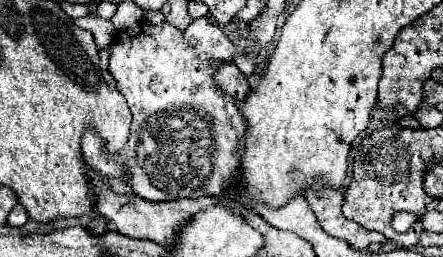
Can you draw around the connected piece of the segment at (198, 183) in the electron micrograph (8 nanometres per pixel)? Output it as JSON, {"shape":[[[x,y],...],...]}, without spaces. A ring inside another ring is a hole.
{"shape":[[[197,18],[193,20],[183,32],[179,32],[177,28],[173,28],[169,22],[163,22],[159,26],[153,26],[153,32],[143,32],[143,26],[137,24],[133,28],[129,28],[127,32],[123,32],[123,40],[117,38],[115,42],[109,44],[109,70],[113,74],[113,78],[117,80],[119,84],[119,92],[123,92],[129,108],[131,108],[131,114],[133,114],[133,122],[131,122],[131,134],[129,134],[129,142],[127,146],[117,152],[117,154],[109,154],[107,150],[107,142],[103,138],[99,138],[97,130],[87,130],[83,132],[81,136],[81,150],[85,152],[85,164],[95,170],[97,174],[105,176],[105,178],[117,178],[117,180],[123,180],[131,186],[131,190],[137,194],[137,196],[143,196],[145,200],[151,200],[151,202],[159,202],[159,200],[177,200],[177,198],[201,198],[201,196],[221,196],[221,192],[225,188],[229,188],[235,178],[237,178],[237,168],[239,168],[239,158],[243,154],[243,146],[245,146],[245,120],[241,116],[241,112],[237,110],[237,102],[227,96],[225,92],[221,92],[213,80],[213,66],[215,62],[221,62],[221,60],[231,60],[235,54],[243,54],[245,50],[233,46],[229,42],[229,38],[223,34],[221,26],[215,24],[215,22],[209,22],[207,18]],[[185,48],[189,48],[189,58],[183,58],[181,54],[185,52]]]}

